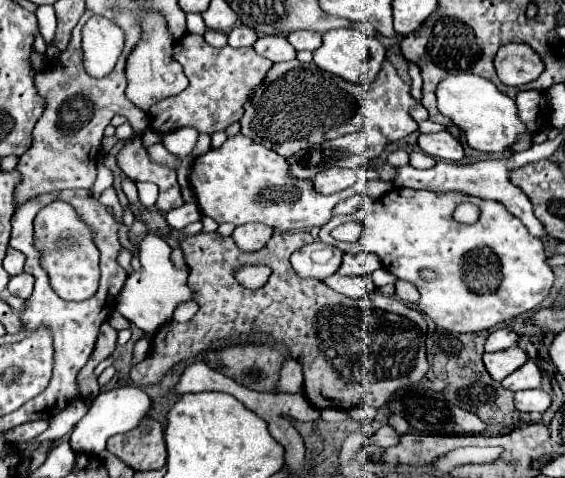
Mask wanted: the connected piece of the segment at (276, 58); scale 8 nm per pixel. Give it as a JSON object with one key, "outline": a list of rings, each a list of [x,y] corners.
{"outline":[[[260,36],[254,42],[254,50],[272,62],[284,62],[296,58],[296,50],[284,36]]]}

